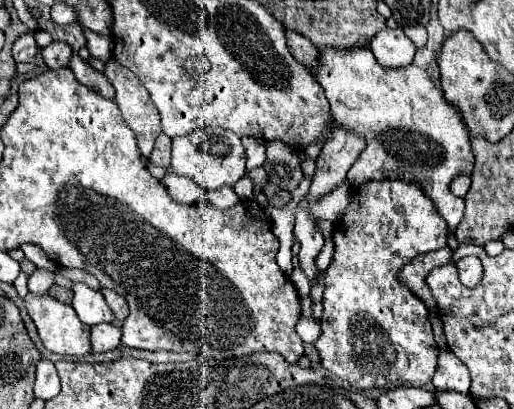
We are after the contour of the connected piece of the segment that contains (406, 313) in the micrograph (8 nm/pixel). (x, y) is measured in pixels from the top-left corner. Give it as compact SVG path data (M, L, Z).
M369 180L353 186L343 218L335 224L333 242L333 262L323 272L325 292L321 336L313 342L319 350L321 366L349 382L351 388L359 392L385 388L387 384L429 384L429 378L435 374L439 354L431 332L429 312L405 284L397 282L397 270L401 270L401 266L417 254L427 254L447 246L445 220L437 214L431 198L417 182L405 180Z

